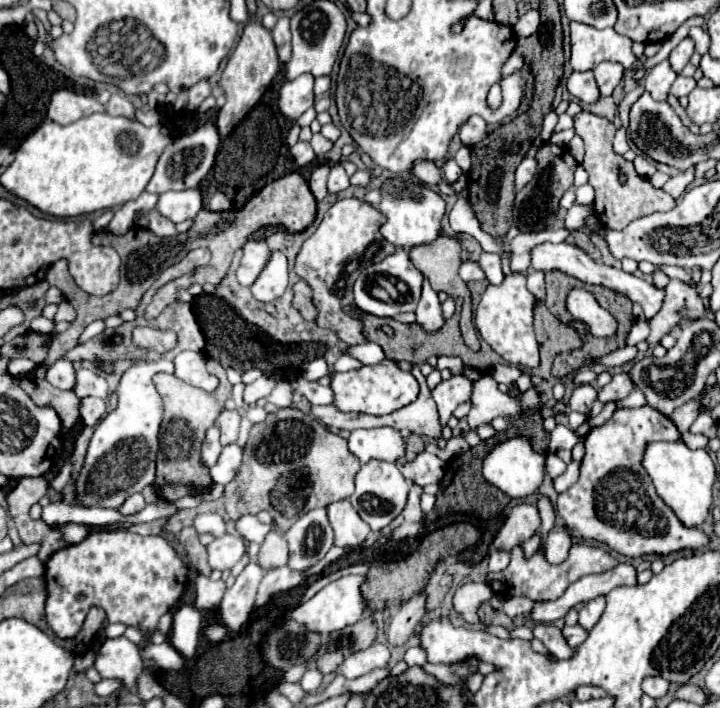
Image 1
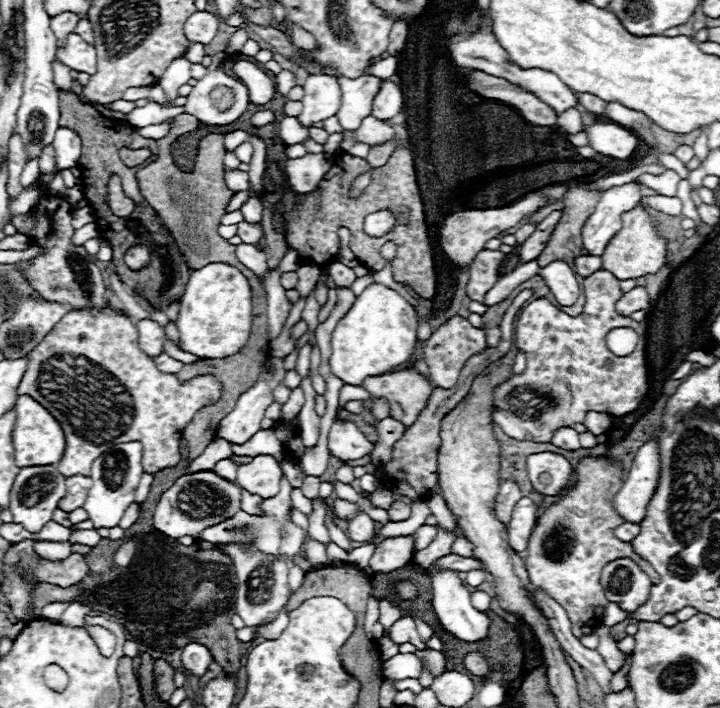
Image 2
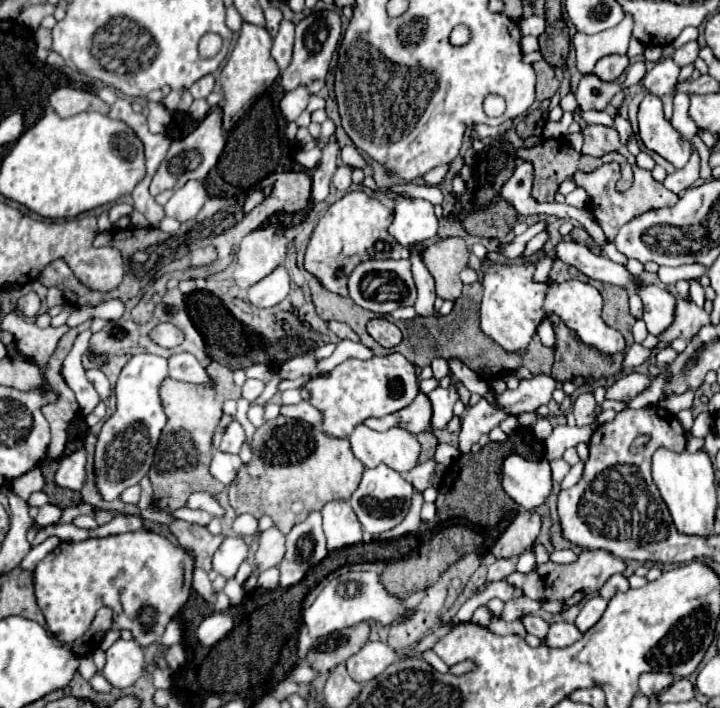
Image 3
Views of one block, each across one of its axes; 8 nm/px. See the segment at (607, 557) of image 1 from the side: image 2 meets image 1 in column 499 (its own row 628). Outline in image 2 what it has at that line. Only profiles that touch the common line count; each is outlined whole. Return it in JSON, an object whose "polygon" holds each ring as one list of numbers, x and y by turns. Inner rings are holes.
{"polygon":[[584,458,580,460,578,470,572,476,570,486,558,496,558,502,552,504,536,522,536,528,530,536,530,544,528,544,528,558,526,558,526,570,530,576,530,582,534,586,544,588,568,614,570,624,572,624,572,632,574,636,582,638,586,634,592,634,600,624,602,624,602,616,606,610,606,596,600,584,600,576,602,576,602,568,612,562,618,560,622,556,630,556,634,562,638,562,638,566,650,576,650,580,654,584,660,582,658,572,644,560,640,558,630,542,622,542,614,536,614,528,618,528,620,524,624,524,624,518,614,510,612,504,612,496,618,494,622,486,622,478,620,478,620,468,614,466,610,460,604,458]]}

